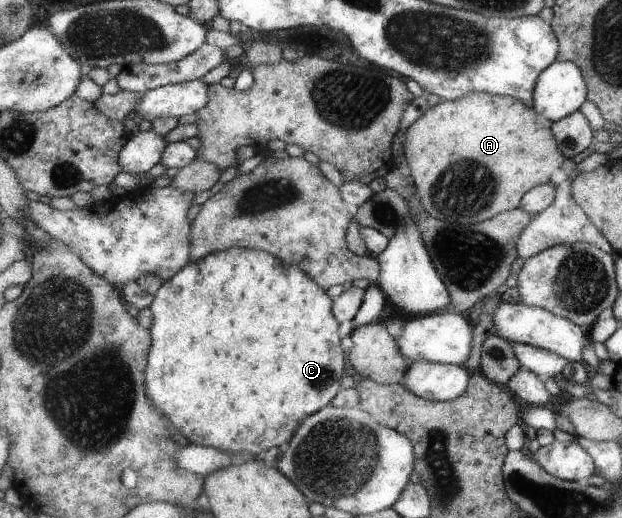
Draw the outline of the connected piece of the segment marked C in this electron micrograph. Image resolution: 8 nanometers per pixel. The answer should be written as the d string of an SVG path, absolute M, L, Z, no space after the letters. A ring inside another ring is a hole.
M230 248L230 250L220 250L210 254L200 262L190 263L181 273L176 274L170 281L164 282L155 295L151 307L154 314L154 324L151 329L153 346L145 373L150 398L154 398L156 407L164 410L164 416L169 424L172 425L174 422L176 430L180 428L188 443L194 445L204 444L230 454L246 452L248 448L248 452L260 454L272 446L280 446L288 442L306 416L312 416L326 404L331 405L332 399L342 390L340 384L346 372L346 350L342 348L342 338L338 332L341 323L334 318L333 305L334 299L330 298L328 292L322 286L318 286L304 270L300 270L298 266L288 266L284 260L268 252L258 252L248 248Z

